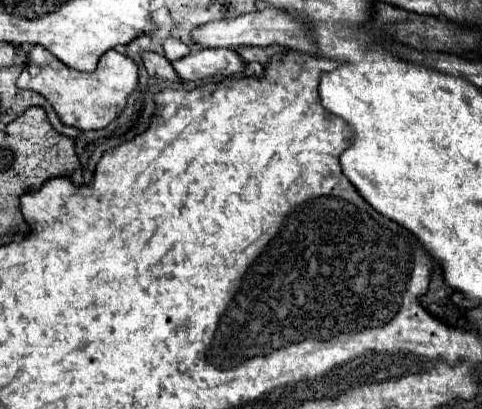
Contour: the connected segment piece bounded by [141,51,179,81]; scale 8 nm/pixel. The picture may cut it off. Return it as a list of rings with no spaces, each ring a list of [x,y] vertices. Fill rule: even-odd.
[[[147,51],[141,57],[143,57],[143,65],[145,65],[145,69],[151,77],[161,77],[161,79],[167,79],[167,81],[179,81],[175,69],[171,67],[171,63],[163,55]]]

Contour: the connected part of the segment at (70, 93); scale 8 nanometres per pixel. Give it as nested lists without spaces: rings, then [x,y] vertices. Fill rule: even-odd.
[[[33,45],[27,51],[27,63],[17,79],[17,87],[33,89],[43,95],[59,115],[61,123],[83,131],[101,129],[117,119],[117,115],[125,109],[127,95],[137,87],[137,65],[117,51],[107,51],[99,59],[95,71],[81,73],[63,65],[59,59],[53,59],[45,47]]]

